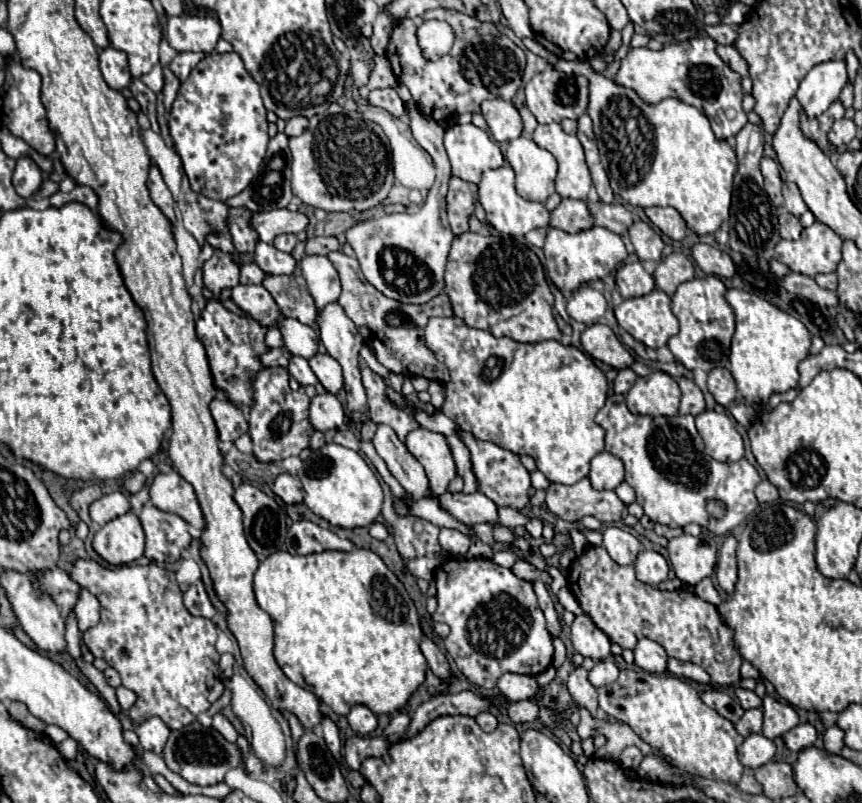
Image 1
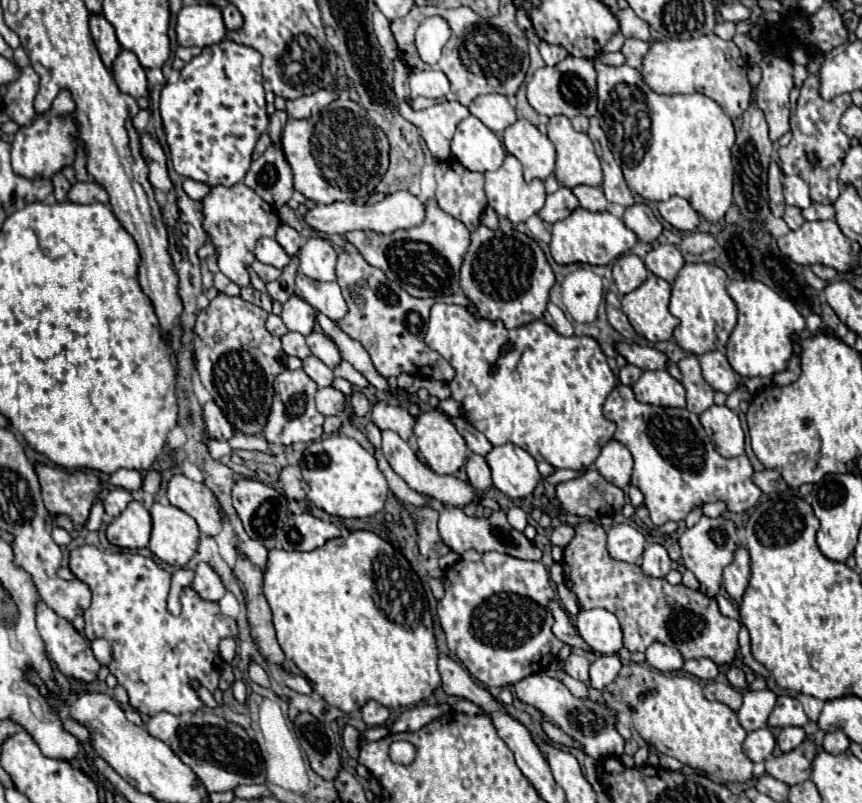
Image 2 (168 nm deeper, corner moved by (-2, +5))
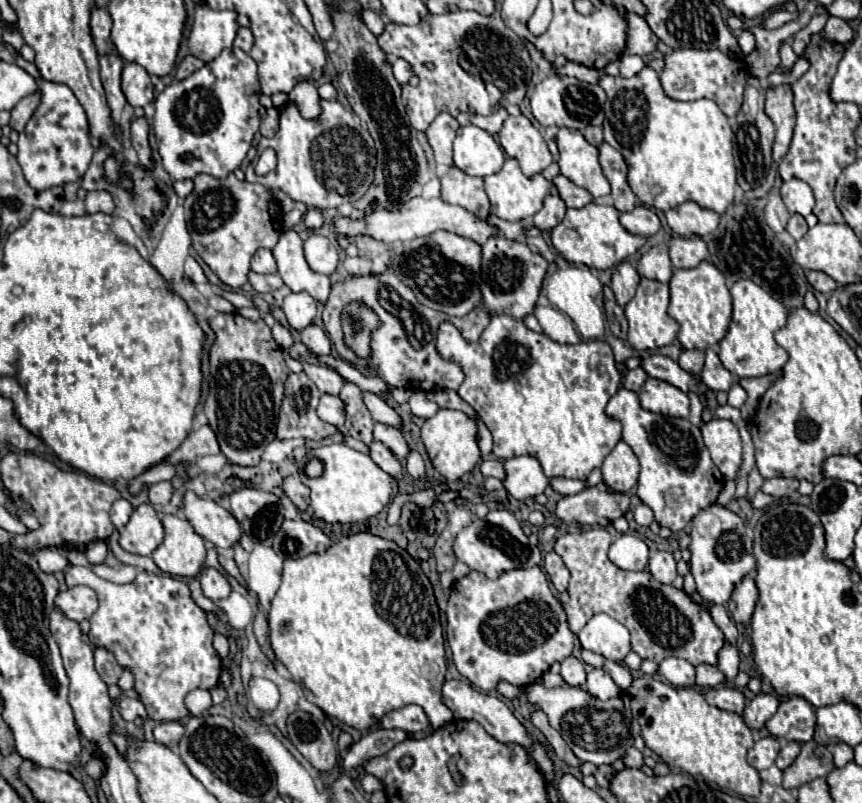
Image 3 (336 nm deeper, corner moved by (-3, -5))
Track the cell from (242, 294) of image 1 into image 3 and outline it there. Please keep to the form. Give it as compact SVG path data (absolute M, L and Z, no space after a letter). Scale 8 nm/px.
M197 174L193 182L193 192L183 202L193 248L223 284L237 290L247 282L247 274L251 270L249 260L257 248L273 248L281 236L281 224L271 214L271 200L275 200L275 196L261 184L237 180L235 174L225 178Z

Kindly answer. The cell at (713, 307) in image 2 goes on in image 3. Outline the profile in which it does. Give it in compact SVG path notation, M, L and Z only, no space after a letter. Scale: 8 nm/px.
M703 260L695 268L685 268L685 270L675 270L673 278L669 280L671 288L671 304L669 304L669 316L673 316L681 330L679 330L679 342L687 350L707 350L725 336L725 330L729 328L729 318L731 318L731 294L725 284L723 272Z

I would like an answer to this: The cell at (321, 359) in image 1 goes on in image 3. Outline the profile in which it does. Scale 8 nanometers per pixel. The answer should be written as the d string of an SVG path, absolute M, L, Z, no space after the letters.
M309 324L307 328L301 330L301 338L303 338L303 344L307 348L311 348L315 354L329 354L331 352L329 334L321 326Z

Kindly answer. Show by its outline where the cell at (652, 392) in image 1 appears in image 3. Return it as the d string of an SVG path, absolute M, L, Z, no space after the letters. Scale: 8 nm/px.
M647 378L645 386L639 390L641 408L649 412L657 412L663 416L689 416L689 396L675 388L669 382Z

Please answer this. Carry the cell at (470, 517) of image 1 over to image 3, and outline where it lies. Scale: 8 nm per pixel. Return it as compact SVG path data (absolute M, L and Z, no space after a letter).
M371 442L371 444L367 444L367 448L369 448L369 456L373 458L373 462L379 468L389 472L393 478L401 478L401 464L397 462L397 458L393 458L393 454L387 446L383 446L381 442Z

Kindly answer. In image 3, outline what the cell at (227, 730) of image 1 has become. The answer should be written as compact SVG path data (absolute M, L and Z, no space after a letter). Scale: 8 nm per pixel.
M195 689L189 692L185 698L185 705L187 710L193 716L199 716L205 713L205 710L211 708L211 694L209 690Z

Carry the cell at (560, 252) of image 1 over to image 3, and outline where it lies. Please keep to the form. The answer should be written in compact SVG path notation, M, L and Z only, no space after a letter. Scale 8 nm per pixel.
M591 202L583 208L567 208L565 218L551 230L551 242L567 262L607 270L633 256L647 242L647 238L627 232L619 224L619 212L615 206Z

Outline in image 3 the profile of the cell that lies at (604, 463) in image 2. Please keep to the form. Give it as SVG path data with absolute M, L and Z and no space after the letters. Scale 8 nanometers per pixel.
M621 440L605 458L601 472L603 480L615 492L629 492L639 478L639 460L633 454L633 450Z

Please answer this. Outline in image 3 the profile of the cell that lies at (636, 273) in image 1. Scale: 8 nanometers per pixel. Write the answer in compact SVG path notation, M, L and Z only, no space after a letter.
M621 262L613 270L611 290L613 290L619 306L625 306L635 296L637 284L639 284L639 274L637 274L637 270L629 262Z

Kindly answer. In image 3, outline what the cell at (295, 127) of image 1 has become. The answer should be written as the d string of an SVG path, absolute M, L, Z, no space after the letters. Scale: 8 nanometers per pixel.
M309 80L297 82L295 88L289 92L289 102L297 104L299 112L305 118L317 118L321 114L319 94L317 94L317 88L315 88L315 82L309 82Z

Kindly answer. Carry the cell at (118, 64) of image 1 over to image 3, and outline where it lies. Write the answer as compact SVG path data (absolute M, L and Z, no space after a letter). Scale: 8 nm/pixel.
M127 64L123 68L121 88L123 88L127 102L135 108L143 108L155 98L153 96L153 82L151 82L147 70L137 64Z

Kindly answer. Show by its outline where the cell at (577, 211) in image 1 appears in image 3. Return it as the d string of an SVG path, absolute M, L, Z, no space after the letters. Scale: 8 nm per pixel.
M547 194L543 200L543 208L533 216L533 224L539 230L553 230L563 216L565 216L565 202L559 196Z

